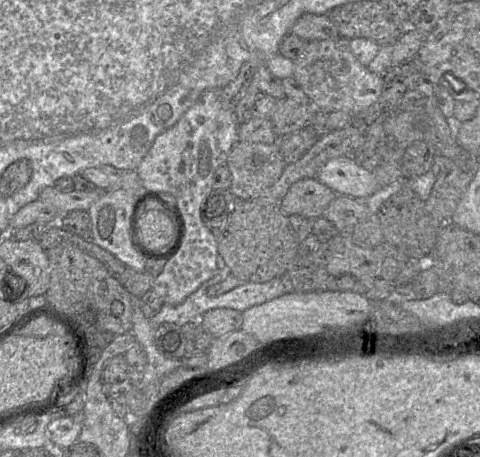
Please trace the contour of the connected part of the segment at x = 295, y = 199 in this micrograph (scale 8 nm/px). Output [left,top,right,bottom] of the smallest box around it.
[279,177,337,219]

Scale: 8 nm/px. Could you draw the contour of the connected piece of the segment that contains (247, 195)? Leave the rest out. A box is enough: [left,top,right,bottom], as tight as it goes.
[226,140,286,200]

